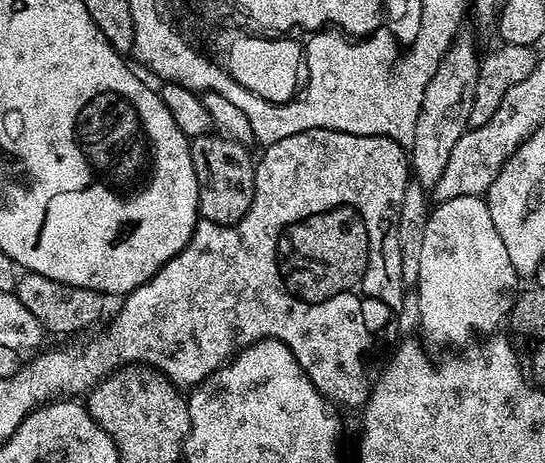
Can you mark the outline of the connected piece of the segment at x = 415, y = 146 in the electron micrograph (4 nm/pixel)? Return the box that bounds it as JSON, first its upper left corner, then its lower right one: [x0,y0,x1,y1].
[408,37,480,189]

